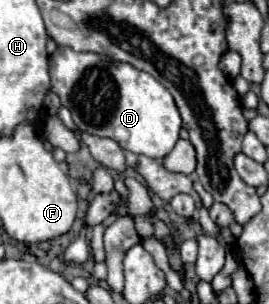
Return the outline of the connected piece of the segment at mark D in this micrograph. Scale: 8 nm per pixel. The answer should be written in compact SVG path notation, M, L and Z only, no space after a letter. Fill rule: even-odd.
M58 46L50 54L52 90L60 96L62 106L72 112L72 120L84 132L114 138L124 150L164 160L180 140L182 118L172 94L148 72L132 64L114 64L102 54L76 52Z

